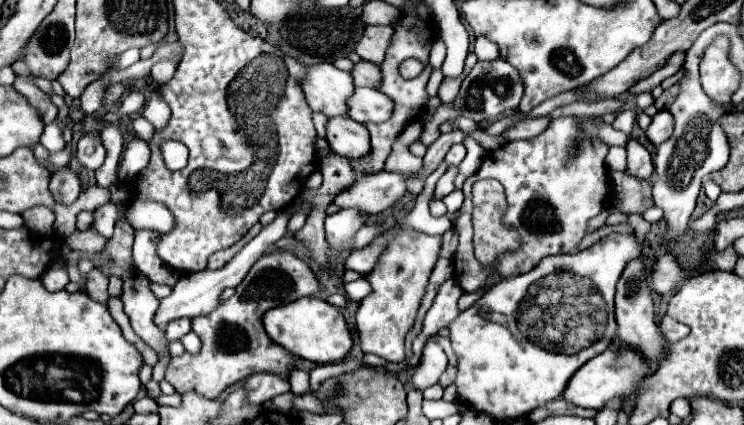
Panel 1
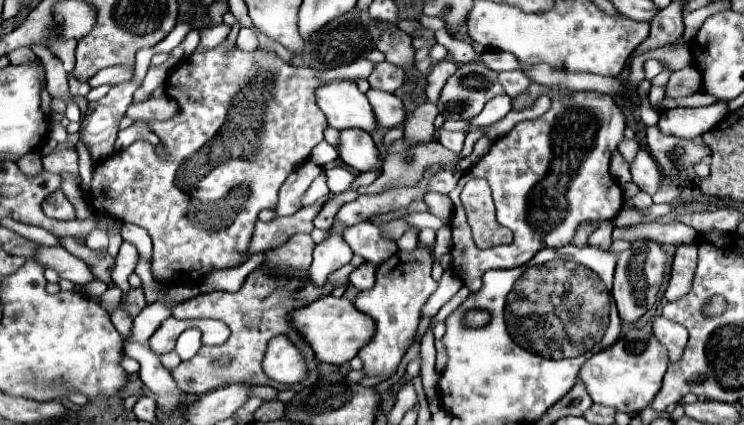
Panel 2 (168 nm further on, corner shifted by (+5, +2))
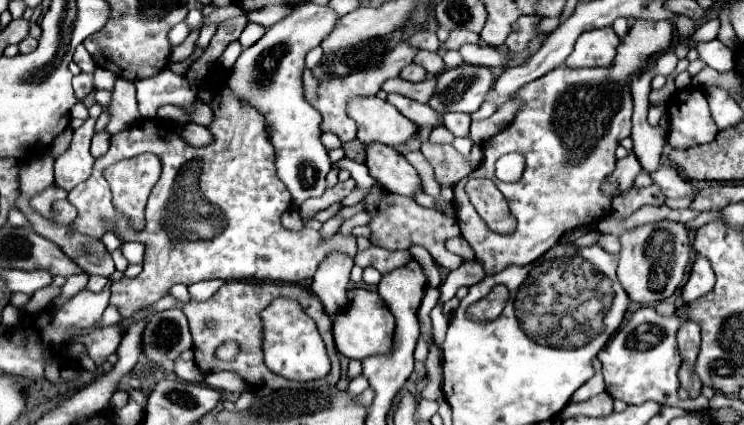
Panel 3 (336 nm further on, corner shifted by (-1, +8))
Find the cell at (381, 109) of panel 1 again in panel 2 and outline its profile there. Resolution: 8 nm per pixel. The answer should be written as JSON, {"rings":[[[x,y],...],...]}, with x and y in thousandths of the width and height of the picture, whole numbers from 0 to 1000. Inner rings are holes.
{"rings":[[[497,212],[492,226],[503,254],[503,268],[505,268],[511,296],[530,301],[546,282],[546,268],[548,268],[546,249],[543,249],[540,231],[535,231],[532,221]]]}

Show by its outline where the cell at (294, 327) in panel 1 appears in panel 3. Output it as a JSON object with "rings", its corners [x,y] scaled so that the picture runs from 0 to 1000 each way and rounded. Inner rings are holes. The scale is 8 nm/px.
{"rings":[[[473,678],[468,687],[468,720],[462,734],[454,734],[446,748],[446,776],[449,776],[449,805],[457,833],[465,842],[492,842],[500,833],[513,833],[524,824],[527,786],[530,786],[530,744],[519,725],[519,715],[505,696],[505,687],[489,682],[489,678]]]}

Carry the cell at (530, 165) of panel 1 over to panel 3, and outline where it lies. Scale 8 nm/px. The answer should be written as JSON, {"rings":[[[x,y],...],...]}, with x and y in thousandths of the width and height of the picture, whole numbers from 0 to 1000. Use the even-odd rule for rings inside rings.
{"rings":[[[855,47],[852,61],[847,66],[844,85],[836,94],[831,108],[831,127],[823,155],[817,160],[780,160],[769,165],[763,155],[745,160],[742,169],[731,174],[728,184],[718,188],[715,198],[707,198],[694,216],[699,235],[704,235],[702,259],[694,268],[691,287],[677,301],[672,315],[661,320],[648,348],[651,348],[651,381],[626,419],[621,419],[610,438],[610,485],[613,485],[613,513],[616,532],[621,546],[621,560],[634,579],[640,593],[640,616],[648,621],[653,649],[661,649],[672,640],[677,626],[694,621],[704,626],[718,612],[723,612],[731,593],[737,593],[755,551],[804,522],[809,508],[823,499],[823,466],[809,452],[812,424],[823,409],[823,395],[828,395],[828,348],[836,325],[847,320],[847,273],[849,273],[849,226],[844,207],[844,184],[849,169],[860,165],[863,146],[884,122],[892,122],[903,108],[903,56],[898,47],[887,52],[871,52],[871,47]],[[683,358],[699,358],[707,372],[707,400],[696,428],[672,428],[664,414],[664,386],[672,367]],[[632,419],[659,419],[669,447],[677,456],[683,471],[683,485],[688,494],[688,508],[696,518],[696,536],[691,551],[675,555],[675,551],[661,551],[659,536],[642,518],[642,504],[637,499],[637,485],[629,471],[629,456],[624,452],[624,433]]]}

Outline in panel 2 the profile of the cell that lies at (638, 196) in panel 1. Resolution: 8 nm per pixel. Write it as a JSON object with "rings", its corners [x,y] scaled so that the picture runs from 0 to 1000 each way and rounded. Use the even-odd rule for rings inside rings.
{"rings":[[[793,522],[793,527],[782,527],[782,532],[777,532],[769,574],[774,574],[774,579],[785,579],[788,565],[790,565],[790,555],[793,555],[796,546],[798,546],[798,527],[796,527],[796,522]]]}

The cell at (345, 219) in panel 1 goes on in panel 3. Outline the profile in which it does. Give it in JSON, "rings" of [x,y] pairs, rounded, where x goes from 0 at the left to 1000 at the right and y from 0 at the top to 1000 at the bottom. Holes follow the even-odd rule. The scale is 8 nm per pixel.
{"rings":[[[444,593],[438,612],[427,626],[419,654],[419,687],[433,696],[435,729],[449,744],[465,720],[465,687],[470,664],[470,635],[476,616],[470,602],[460,602],[457,593]]]}

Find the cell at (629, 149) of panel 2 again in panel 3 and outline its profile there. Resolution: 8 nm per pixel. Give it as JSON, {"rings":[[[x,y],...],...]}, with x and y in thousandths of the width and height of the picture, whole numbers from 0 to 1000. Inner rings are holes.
{"rings":[[[847,358],[839,376],[831,376],[828,400],[823,405],[823,414],[817,414],[817,424],[809,438],[812,452],[817,452],[817,461],[831,461],[839,447],[849,442],[849,428],[860,400],[860,381],[855,376],[852,358]]]}

